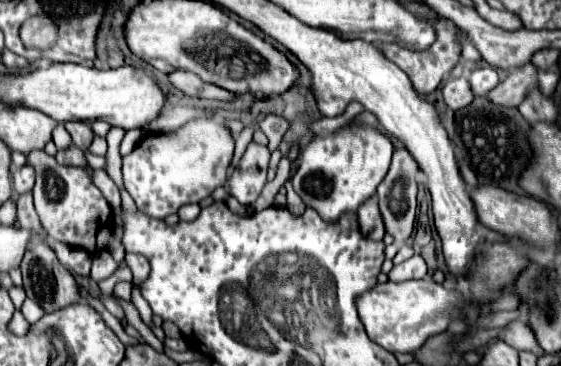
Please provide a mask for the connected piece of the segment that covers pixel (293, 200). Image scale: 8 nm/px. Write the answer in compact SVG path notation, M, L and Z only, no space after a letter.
M292 174L288 176L288 180L286 180L286 184L284 184L284 188L286 188L286 196L288 196L288 204L286 204L286 208L288 208L290 212L294 212L294 214L298 214L298 212L302 214L306 206L302 204L302 198L294 192L294 188L292 188L292 180L290 180L290 178L292 178Z

